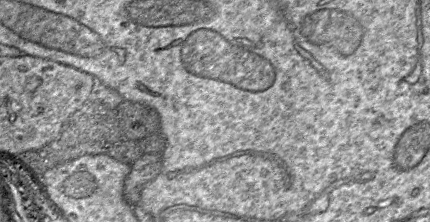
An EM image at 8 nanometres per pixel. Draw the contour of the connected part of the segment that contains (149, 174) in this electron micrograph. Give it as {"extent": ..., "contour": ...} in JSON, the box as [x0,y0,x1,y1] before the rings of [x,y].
{"extent":[123,153,161,206],"contour":[[[143,153],[131,164],[123,190],[124,198],[131,206],[137,205],[142,188],[160,173],[161,167],[161,154],[156,153]]]}

